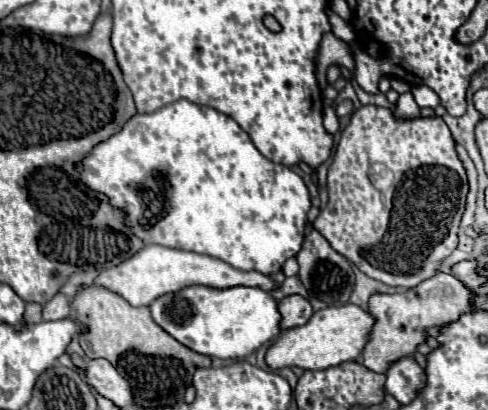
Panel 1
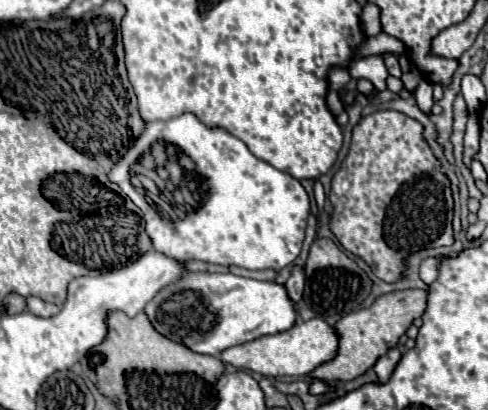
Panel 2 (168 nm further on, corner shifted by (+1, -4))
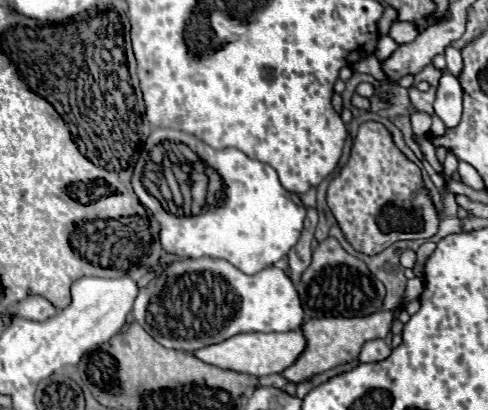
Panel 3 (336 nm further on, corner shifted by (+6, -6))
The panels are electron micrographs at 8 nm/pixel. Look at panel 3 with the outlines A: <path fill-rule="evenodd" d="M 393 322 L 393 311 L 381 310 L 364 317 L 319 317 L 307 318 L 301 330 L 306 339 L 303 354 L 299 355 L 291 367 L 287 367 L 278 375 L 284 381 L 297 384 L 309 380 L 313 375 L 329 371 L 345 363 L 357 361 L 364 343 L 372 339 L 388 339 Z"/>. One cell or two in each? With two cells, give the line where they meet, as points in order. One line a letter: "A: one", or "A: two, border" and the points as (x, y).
A: one

